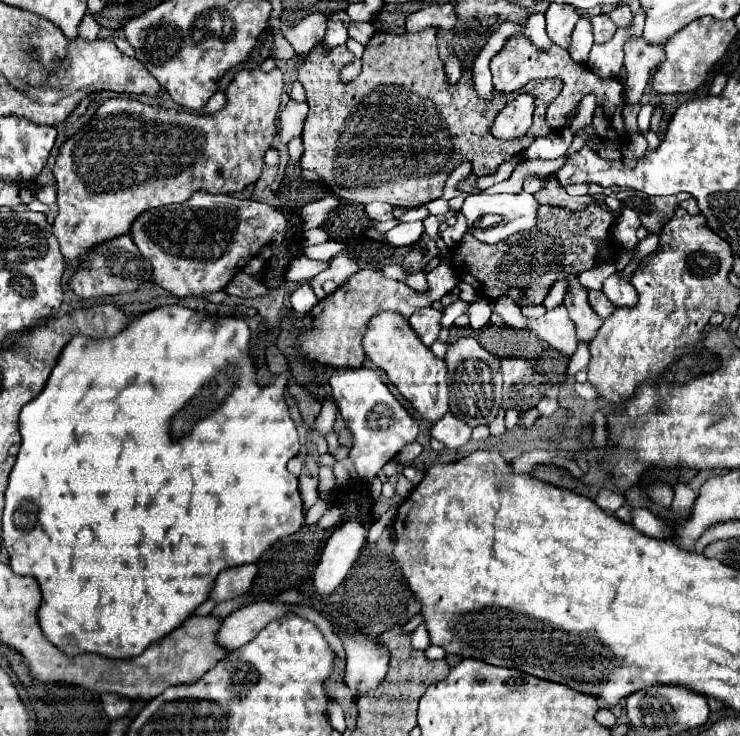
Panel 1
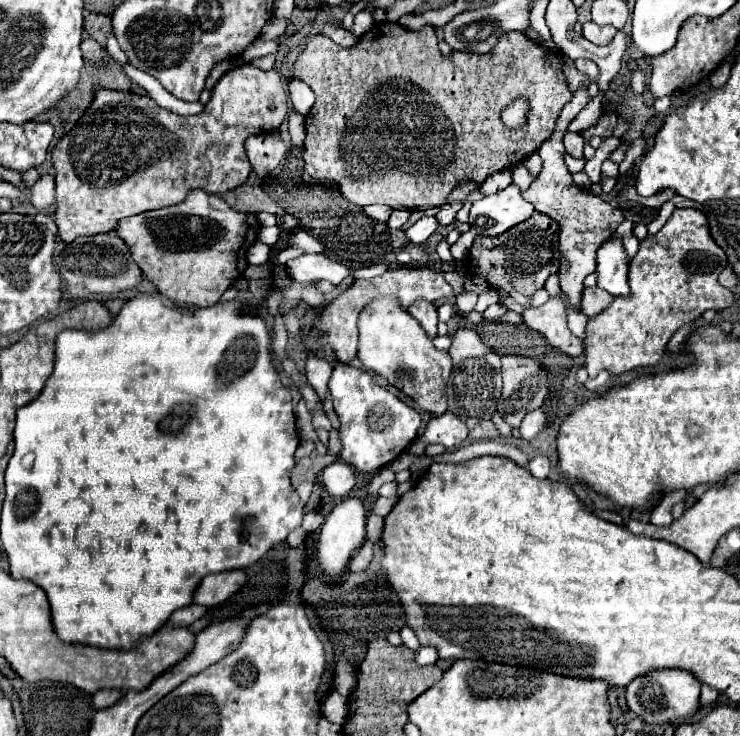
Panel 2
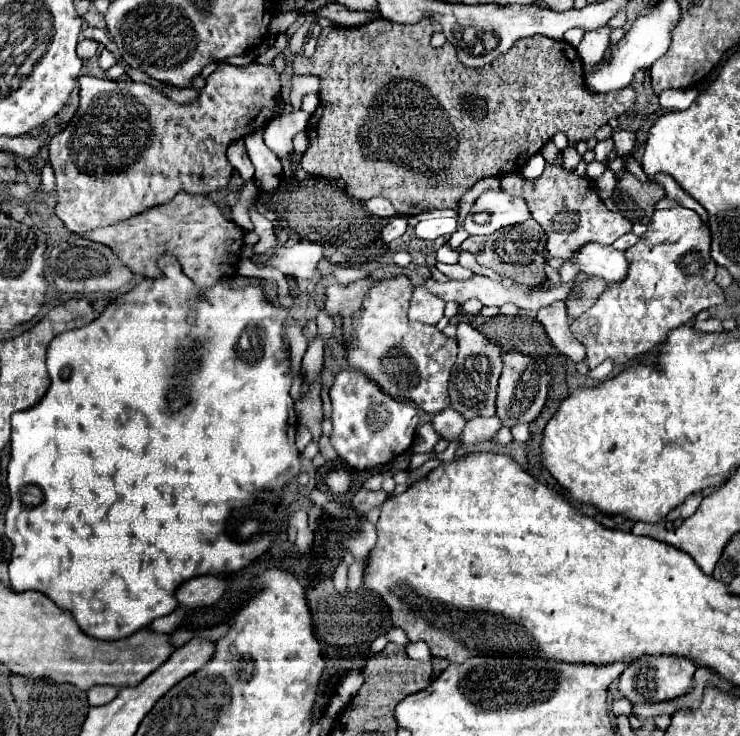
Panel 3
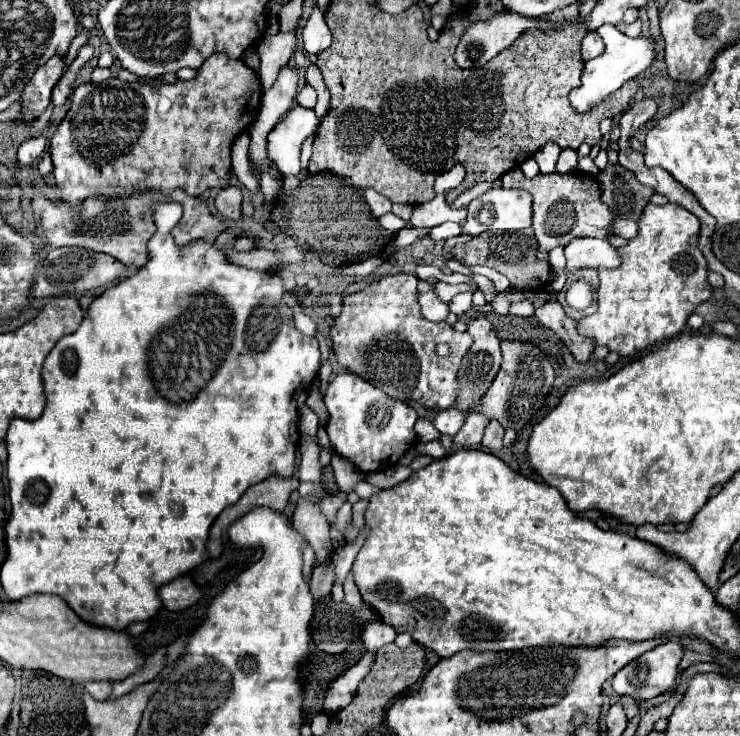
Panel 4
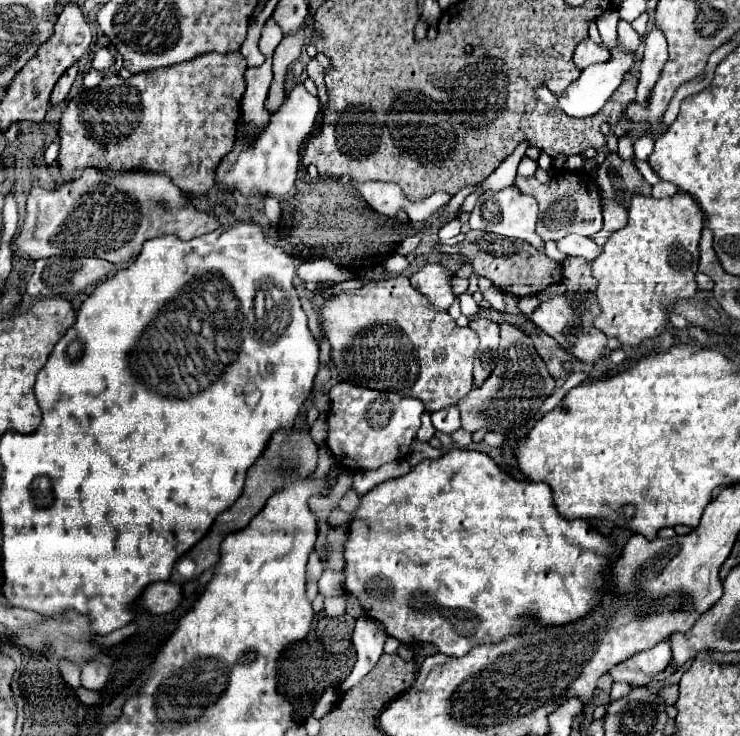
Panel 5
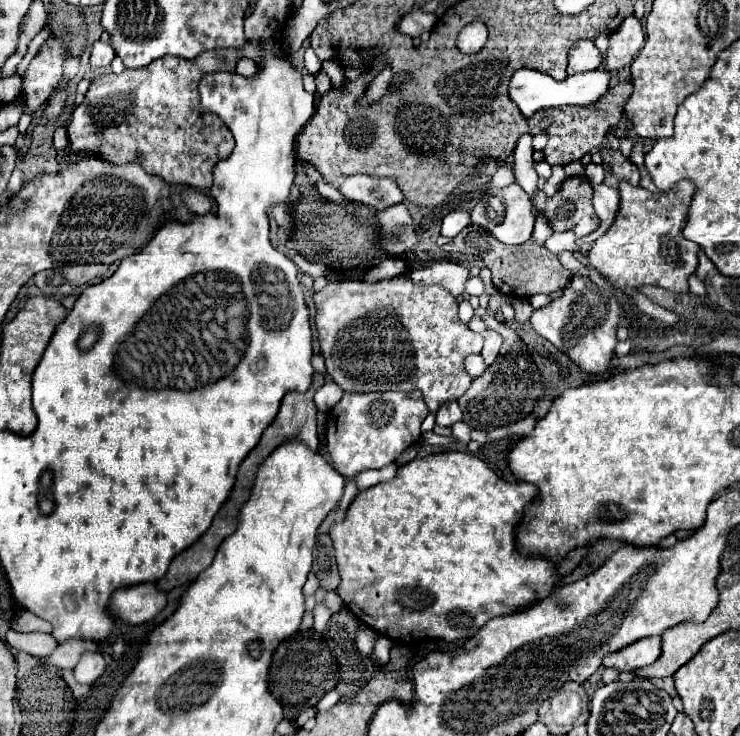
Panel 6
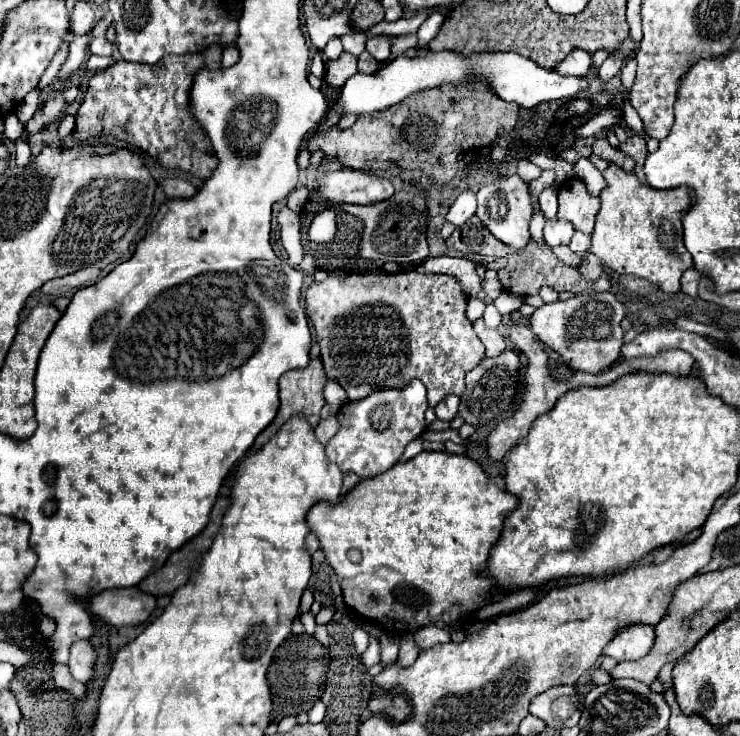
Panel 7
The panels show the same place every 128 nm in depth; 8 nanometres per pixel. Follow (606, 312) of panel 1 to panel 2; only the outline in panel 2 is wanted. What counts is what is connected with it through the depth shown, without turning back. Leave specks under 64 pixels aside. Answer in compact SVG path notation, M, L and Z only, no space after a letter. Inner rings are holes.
M584 288L582 298L580 298L580 312L586 316L594 316L600 310L604 310L612 302L612 296L604 292L602 288Z

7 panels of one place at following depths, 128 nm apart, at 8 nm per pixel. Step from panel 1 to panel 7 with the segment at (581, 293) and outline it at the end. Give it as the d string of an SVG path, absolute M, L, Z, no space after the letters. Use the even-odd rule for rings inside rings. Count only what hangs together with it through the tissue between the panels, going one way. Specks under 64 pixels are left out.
M570 178L558 190L558 218L574 224L576 230L590 234L594 230L596 214L600 210L600 196L592 196L584 182Z

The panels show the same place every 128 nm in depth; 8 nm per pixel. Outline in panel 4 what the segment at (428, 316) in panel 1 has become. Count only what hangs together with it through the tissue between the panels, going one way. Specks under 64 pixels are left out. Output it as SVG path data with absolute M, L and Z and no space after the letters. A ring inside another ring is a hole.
M418 280L418 302L422 308L422 316L426 320L432 320L432 322L446 320L446 316L450 312L448 304L436 296L434 284L430 284L426 280Z

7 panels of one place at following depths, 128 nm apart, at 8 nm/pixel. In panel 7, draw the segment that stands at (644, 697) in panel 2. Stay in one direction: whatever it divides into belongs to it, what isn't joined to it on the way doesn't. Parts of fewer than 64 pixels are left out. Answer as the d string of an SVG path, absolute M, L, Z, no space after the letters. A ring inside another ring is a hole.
M630 624L628 628L620 628L616 636L604 648L606 656L622 660L638 660L650 652L654 644L654 628L648 624Z

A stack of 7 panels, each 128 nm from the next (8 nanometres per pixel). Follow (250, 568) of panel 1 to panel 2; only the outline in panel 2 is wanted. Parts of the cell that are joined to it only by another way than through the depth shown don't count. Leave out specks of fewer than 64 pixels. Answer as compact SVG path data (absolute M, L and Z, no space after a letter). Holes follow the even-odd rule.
M230 570L230 572L220 572L220 574L210 574L198 584L194 590L194 604L200 606L218 606L222 604L228 596L240 590L244 584L246 576L242 570Z

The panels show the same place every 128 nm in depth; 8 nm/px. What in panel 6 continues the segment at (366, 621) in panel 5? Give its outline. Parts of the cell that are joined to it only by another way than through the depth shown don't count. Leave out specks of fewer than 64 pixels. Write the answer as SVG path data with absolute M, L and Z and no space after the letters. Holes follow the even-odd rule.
M362 628L360 632L358 632L358 636L356 636L356 646L360 652L364 652L364 654L370 654L370 650L372 650L372 644L374 644L374 638L376 638L378 634L372 630L372 628ZM336 688L332 689L328 692L316 705L316 708L319 713L326 712L332 706L334 706L340 699L340 696L336 690Z

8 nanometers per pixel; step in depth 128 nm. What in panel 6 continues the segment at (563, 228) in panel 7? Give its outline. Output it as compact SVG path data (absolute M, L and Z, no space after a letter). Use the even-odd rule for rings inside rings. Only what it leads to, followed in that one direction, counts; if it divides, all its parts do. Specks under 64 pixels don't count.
M554 232L554 234L544 242L544 246L546 246L550 252L554 252L554 254L558 254L558 252L562 252L562 250L570 250L570 252L576 252L576 250L578 250L574 232Z

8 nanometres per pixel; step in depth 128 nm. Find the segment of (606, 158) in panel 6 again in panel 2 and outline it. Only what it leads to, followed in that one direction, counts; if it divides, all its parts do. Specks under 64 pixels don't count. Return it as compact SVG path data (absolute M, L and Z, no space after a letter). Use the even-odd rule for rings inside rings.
M636 184L634 186L628 186L622 196L618 198L618 208L622 210L624 218L634 222L634 224L650 224L652 220L656 220L658 216L658 210L664 202L672 200L676 196L676 192L672 192L670 188L666 188L664 192L656 192L656 196L650 196L650 198L642 198L638 192L636 192Z

